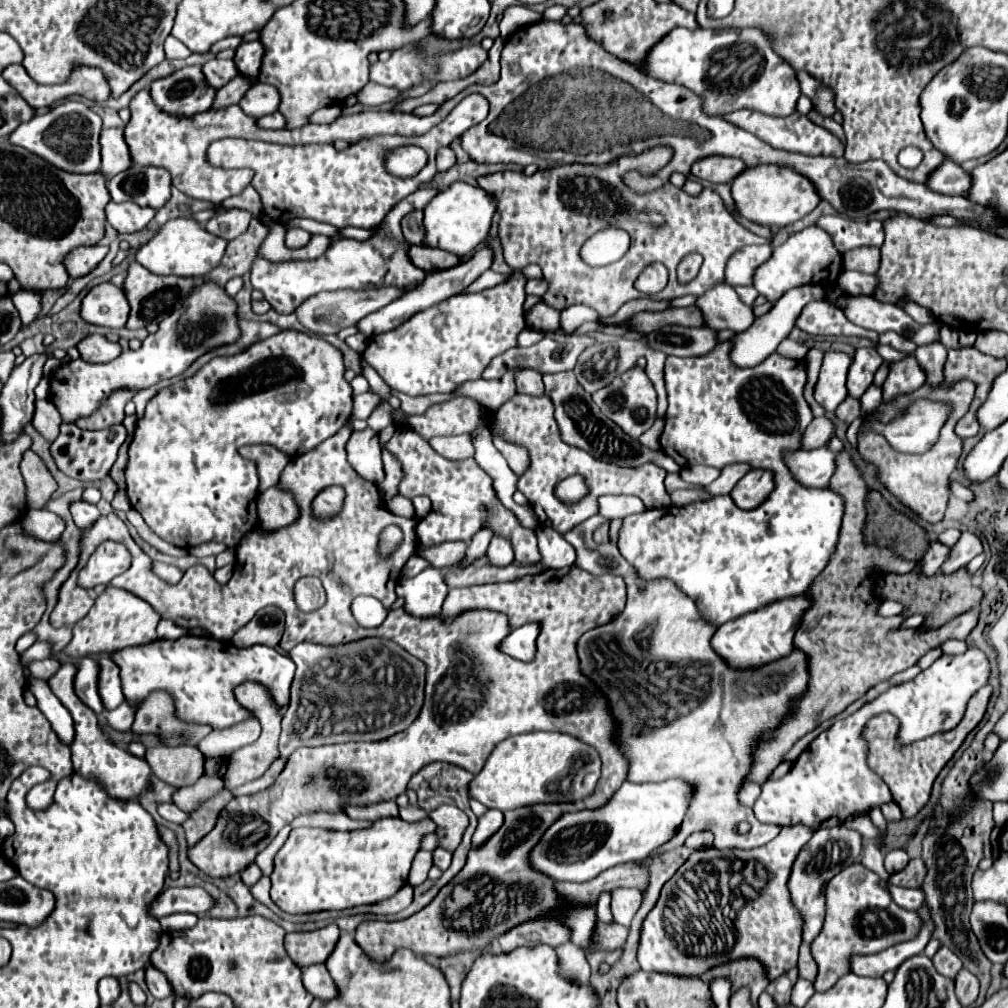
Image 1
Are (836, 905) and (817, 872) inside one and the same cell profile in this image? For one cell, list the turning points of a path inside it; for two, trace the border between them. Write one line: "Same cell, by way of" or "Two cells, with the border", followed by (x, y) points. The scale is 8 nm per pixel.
Two cells, with the border (814, 982), (818, 974), (818, 966), (811, 952), (811, 944), (819, 935), (824, 924), (826, 914), (824, 889), (835, 874), (858, 861)

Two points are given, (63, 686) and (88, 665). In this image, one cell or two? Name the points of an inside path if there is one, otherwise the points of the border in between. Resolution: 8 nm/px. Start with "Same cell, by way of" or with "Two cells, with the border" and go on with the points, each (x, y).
Two cells, with the border (76, 663), (77, 673), (74, 677), (75, 694), (85, 706), (88, 706), (100, 717)

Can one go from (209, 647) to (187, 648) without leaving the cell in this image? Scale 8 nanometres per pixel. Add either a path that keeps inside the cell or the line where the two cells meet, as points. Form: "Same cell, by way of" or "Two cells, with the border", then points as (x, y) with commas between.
Same cell, by way of (188, 654)

